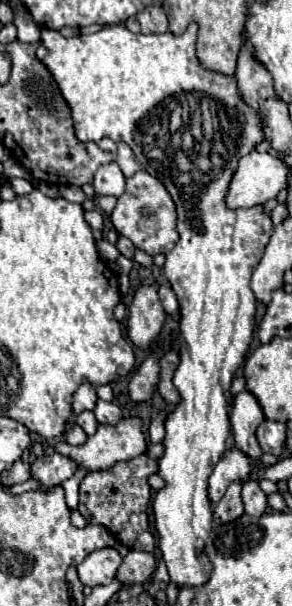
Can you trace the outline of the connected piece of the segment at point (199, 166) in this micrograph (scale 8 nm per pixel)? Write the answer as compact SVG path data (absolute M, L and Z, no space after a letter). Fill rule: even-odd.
M191 23L183 35L173 35L171 31L161 35L135 35L127 27L109 25L93 35L77 35L71 39L65 39L59 35L59 31L53 29L41 31L41 41L49 49L49 55L43 59L43 63L47 69L51 69L65 101L71 105L75 135L81 141L99 141L103 137L111 137L115 143L119 143L119 139L125 141L137 155L143 169L165 185L177 207L179 241L167 255L163 273L179 299L181 311L179 367L173 375L173 385L177 387L181 401L165 417L165 451L159 457L159 477L163 477L165 487L159 489L153 497L159 551L169 569L171 583L175 583L177 589L205 585L211 577L211 561L205 553L213 521L207 479L211 469L215 469L215 461L219 461L223 449L227 449L227 437L231 435L229 389L235 371L245 361L255 325L255 295L249 287L249 281L273 235L273 221L271 215L263 211L263 205L255 205L251 209L229 209L225 203L229 183L237 171L239 159L265 141L263 119L243 101L235 75L221 75L217 71L205 69L199 63L195 53L197 29L199 25ZM173 111L181 111L183 119L179 129L181 145L175 145L171 135ZM195 119L201 125L199 131L191 129L191 121ZM203 121L209 121L209 131L203 131Z

